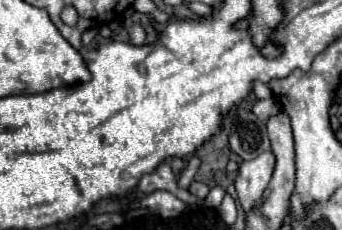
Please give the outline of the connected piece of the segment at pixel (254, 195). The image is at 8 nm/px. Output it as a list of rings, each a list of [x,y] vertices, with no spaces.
[[[264,152],[254,160],[240,164],[238,178],[236,178],[236,194],[244,212],[252,210],[260,202],[272,178],[274,166],[276,166],[276,158],[272,152]]]

